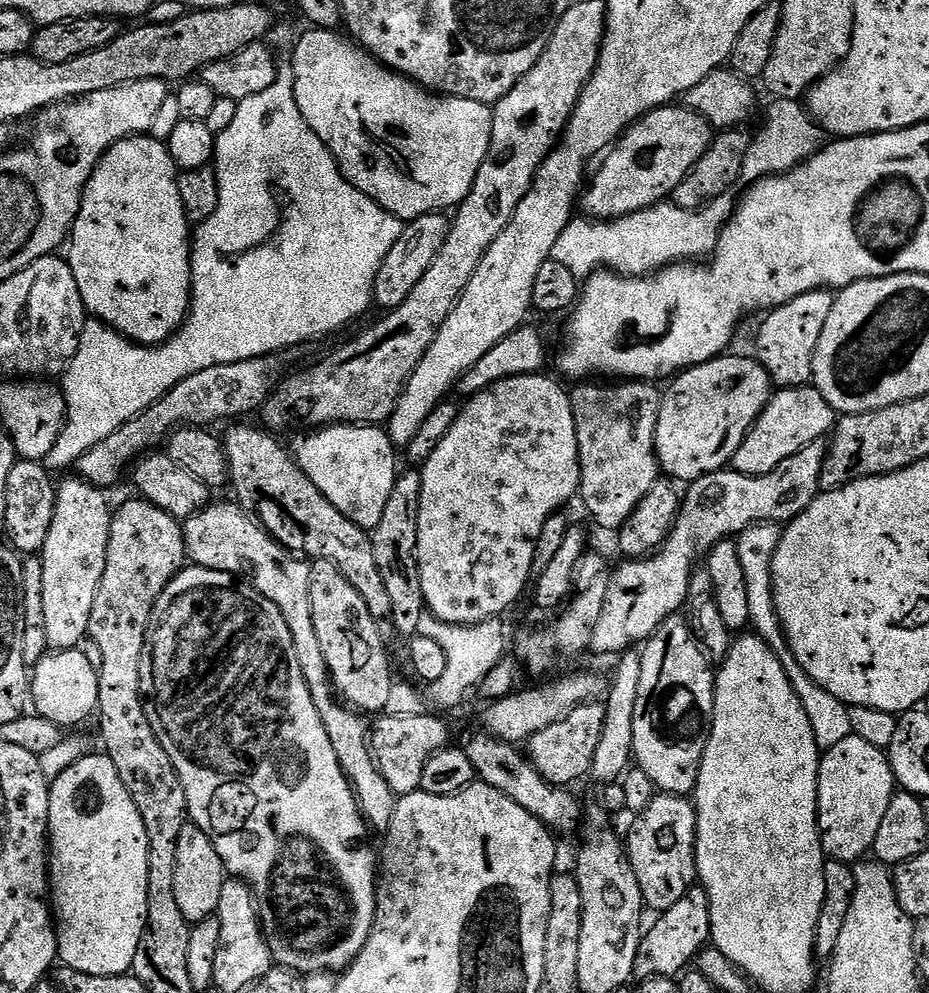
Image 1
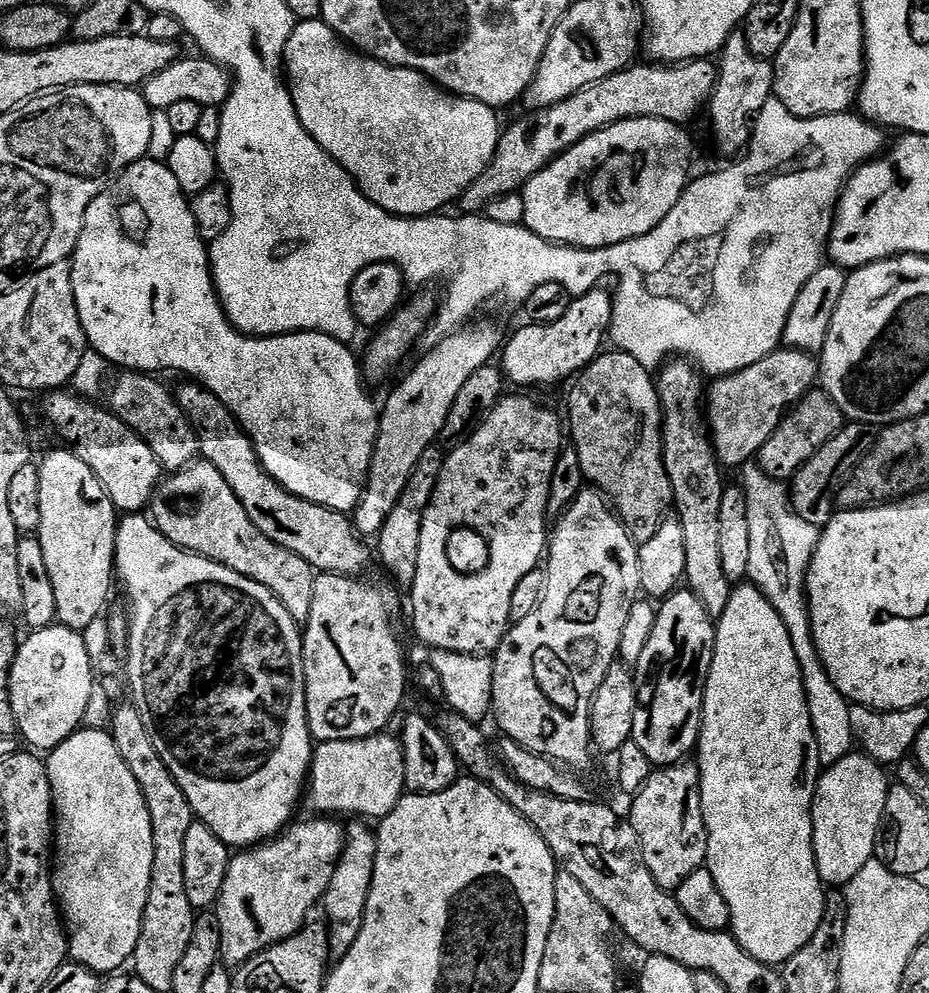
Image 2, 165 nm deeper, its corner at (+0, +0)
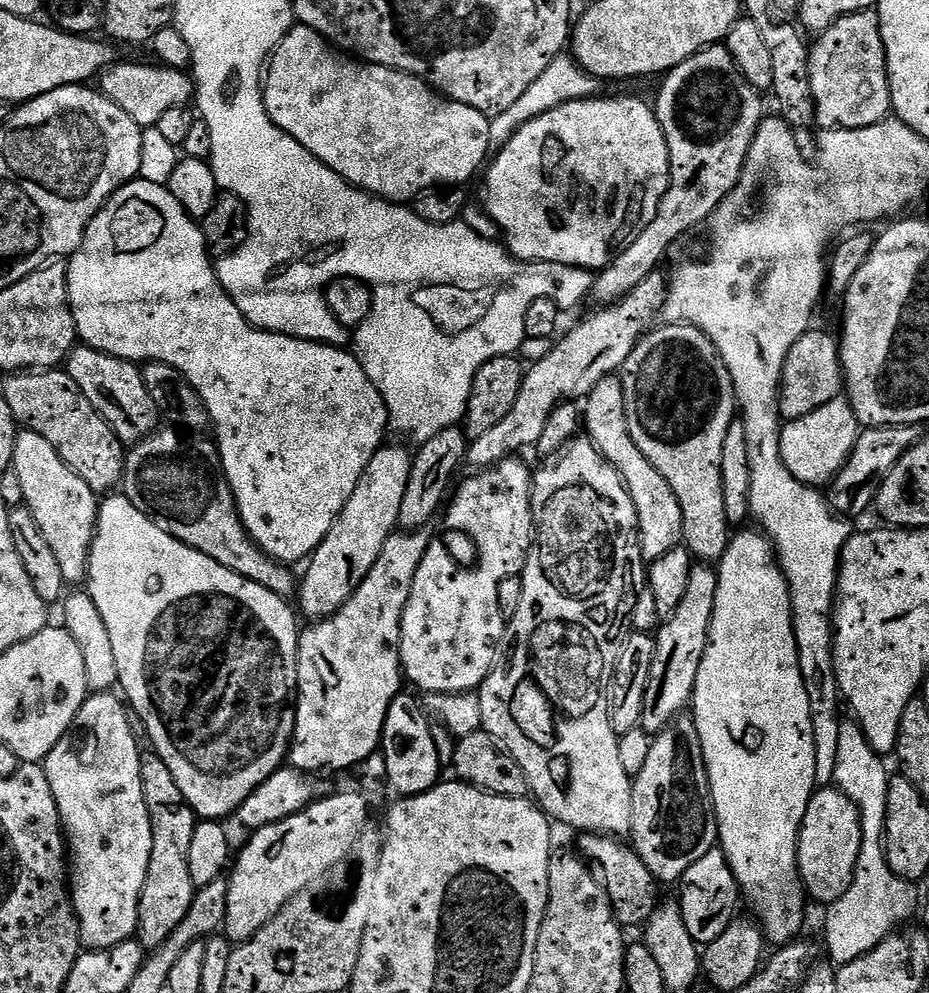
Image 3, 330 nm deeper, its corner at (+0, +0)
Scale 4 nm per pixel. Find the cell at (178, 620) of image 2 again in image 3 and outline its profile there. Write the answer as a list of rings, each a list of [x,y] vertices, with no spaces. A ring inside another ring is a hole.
[[[112,494],[105,500],[108,501],[100,504],[100,512],[96,515],[96,536],[92,540],[88,559],[86,591],[90,598],[94,598],[94,606],[98,606],[98,614],[102,614],[102,622],[106,622],[110,642],[114,645],[118,684],[121,689],[124,687],[123,699],[130,705],[135,719],[144,723],[144,728],[152,739],[151,747],[162,758],[162,762],[166,762],[170,774],[174,774],[174,782],[178,782],[178,790],[182,790],[184,801],[192,807],[192,811],[200,820],[223,821],[223,816],[231,817],[235,814],[238,806],[242,806],[242,802],[246,802],[246,798],[250,798],[250,794],[258,790],[258,786],[262,786],[262,782],[266,782],[270,774],[285,767],[288,759],[288,748],[292,745],[296,721],[296,679],[301,634],[301,629],[296,628],[297,613],[294,608],[292,613],[292,608],[288,605],[291,603],[285,597],[266,590],[266,586],[258,586],[258,582],[231,572],[226,566],[214,562],[214,558],[206,558],[206,554],[166,534],[166,530],[146,518],[146,514],[142,514],[142,510],[134,507],[124,495]]]

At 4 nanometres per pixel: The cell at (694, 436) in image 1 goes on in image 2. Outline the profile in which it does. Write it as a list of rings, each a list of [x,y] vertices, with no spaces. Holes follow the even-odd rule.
[[[781,346],[746,370],[713,379],[706,392],[706,423],[717,461],[725,469],[739,469],[749,463],[789,409],[817,387],[819,374],[820,365],[813,353]]]

